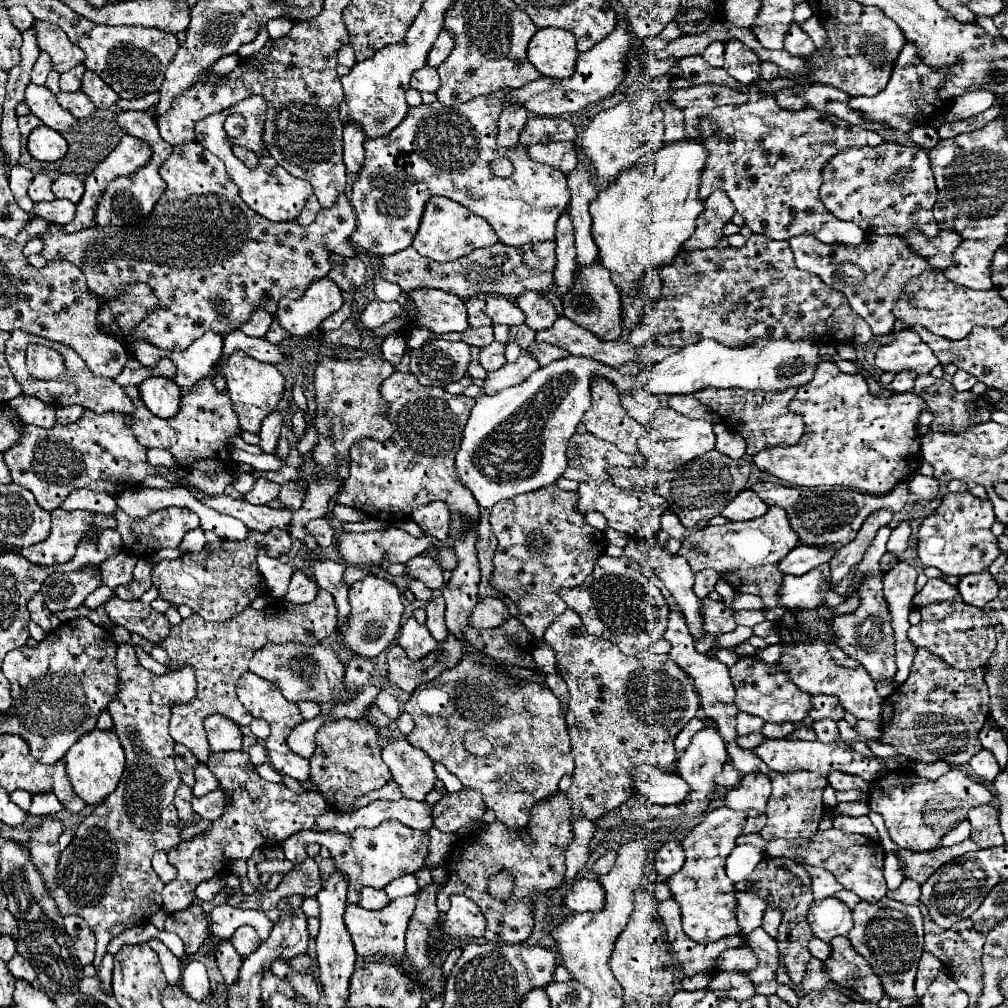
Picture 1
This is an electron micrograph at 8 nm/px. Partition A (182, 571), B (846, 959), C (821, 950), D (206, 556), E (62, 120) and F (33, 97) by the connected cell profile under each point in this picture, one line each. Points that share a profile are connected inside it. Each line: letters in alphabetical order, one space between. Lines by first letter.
A D
B
C
E F

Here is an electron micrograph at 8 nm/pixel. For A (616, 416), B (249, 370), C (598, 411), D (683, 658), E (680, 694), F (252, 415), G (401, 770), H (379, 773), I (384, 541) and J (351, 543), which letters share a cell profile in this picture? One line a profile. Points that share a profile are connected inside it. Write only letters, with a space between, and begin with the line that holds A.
A C
B F
D
E
G
H
I J

